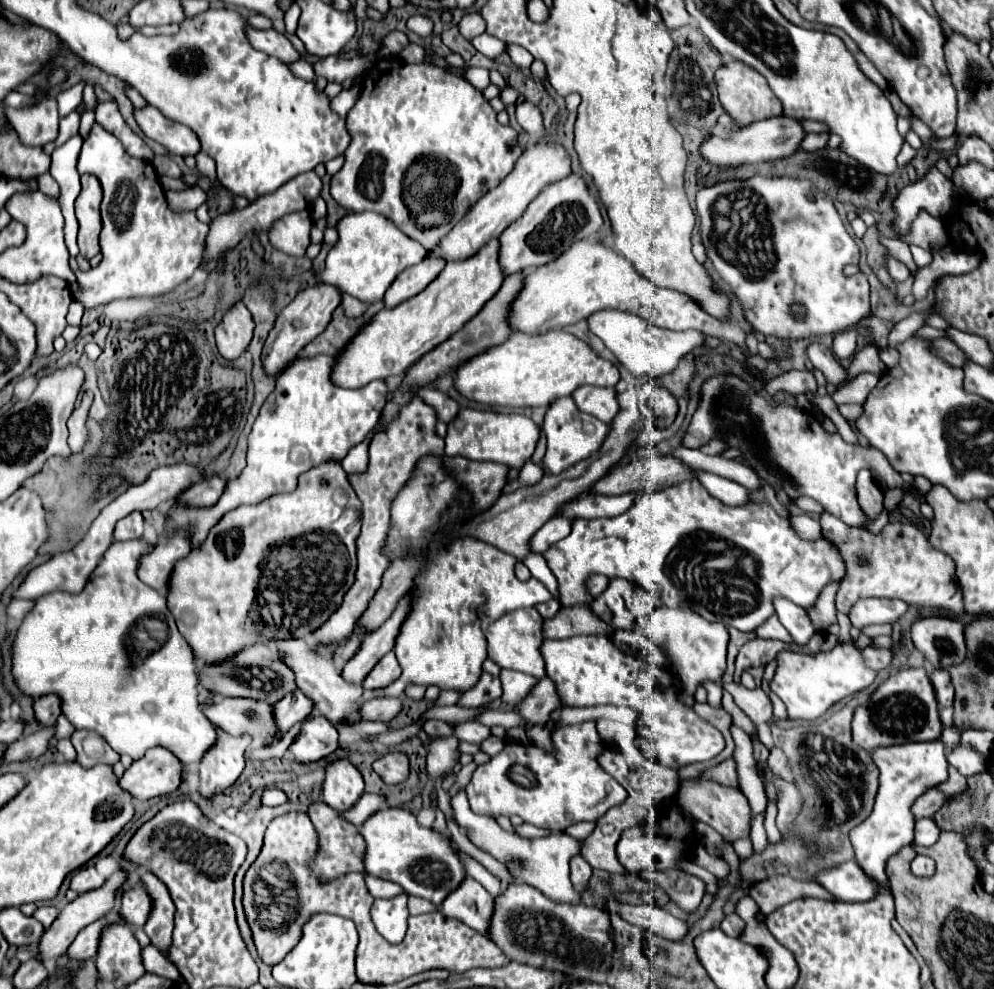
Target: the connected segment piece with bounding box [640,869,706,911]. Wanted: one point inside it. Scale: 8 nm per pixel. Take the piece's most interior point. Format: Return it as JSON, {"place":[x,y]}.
{"place":[686,890]}

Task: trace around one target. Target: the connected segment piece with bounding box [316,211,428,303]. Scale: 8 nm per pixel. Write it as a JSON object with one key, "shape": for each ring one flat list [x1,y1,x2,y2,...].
{"shape":[[374,211,348,213,338,225,338,241,326,257,326,269,318,273,318,281,336,285,340,291,364,301,374,303,384,297,390,283,408,267,420,263,428,253,418,241,404,235,390,219]]}

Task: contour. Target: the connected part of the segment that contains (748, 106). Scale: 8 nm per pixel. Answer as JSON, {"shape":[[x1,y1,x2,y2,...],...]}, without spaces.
{"shape":[[738,61,724,63,716,71,716,85,718,85,718,93,720,93,720,103,732,115,736,125,746,125,746,123,782,115,782,103,768,89,766,79,756,69,750,69,748,65,742,65]]}

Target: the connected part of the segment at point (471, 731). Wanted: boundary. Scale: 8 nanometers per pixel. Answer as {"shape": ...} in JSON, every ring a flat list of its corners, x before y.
{"shape":[[468,721,468,723,456,725,454,735,468,743,482,743,486,737,490,737,490,727,478,723,478,721]]}

